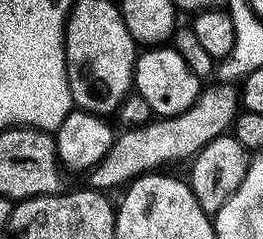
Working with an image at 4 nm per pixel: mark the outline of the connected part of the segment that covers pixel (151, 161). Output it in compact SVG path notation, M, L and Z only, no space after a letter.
M218 82L202 92L198 101L185 113L172 119L156 118L154 122L135 130L124 130L115 140L115 147L100 164L86 176L86 186L92 191L112 193L120 187L126 188L144 175L167 169L170 163L194 160L209 144L224 138L234 128L235 120L241 114L240 88L229 83Z

